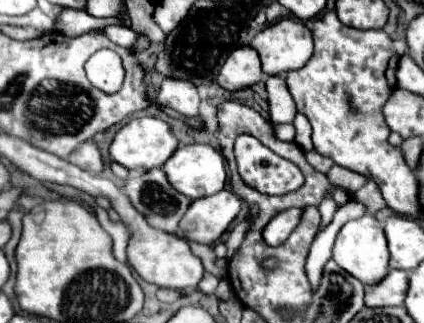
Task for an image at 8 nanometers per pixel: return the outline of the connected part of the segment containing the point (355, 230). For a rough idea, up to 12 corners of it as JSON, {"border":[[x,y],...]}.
{"border":[[371,215],[345,223],[333,247],[363,285],[389,273],[387,239]]}

